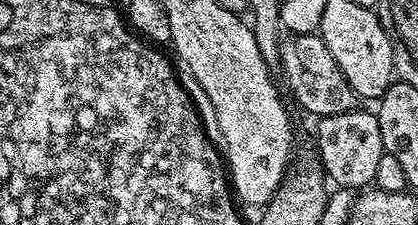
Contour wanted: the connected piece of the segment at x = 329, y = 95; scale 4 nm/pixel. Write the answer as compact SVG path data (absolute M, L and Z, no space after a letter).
M303 34L302 36L286 35L281 40L281 61L279 72L285 75L285 84L297 104L313 118L343 114L358 107L359 97L354 88L347 82L339 62L331 58L331 50L323 42L320 34Z

